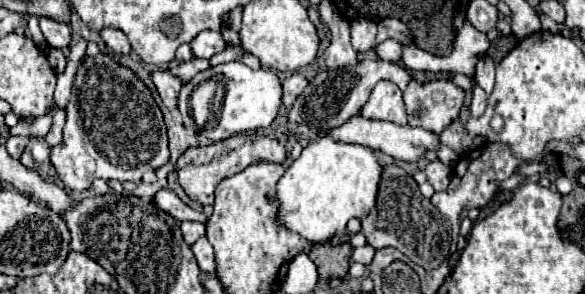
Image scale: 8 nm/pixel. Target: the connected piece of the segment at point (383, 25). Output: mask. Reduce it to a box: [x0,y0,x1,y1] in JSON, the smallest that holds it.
[375,18,411,44]

